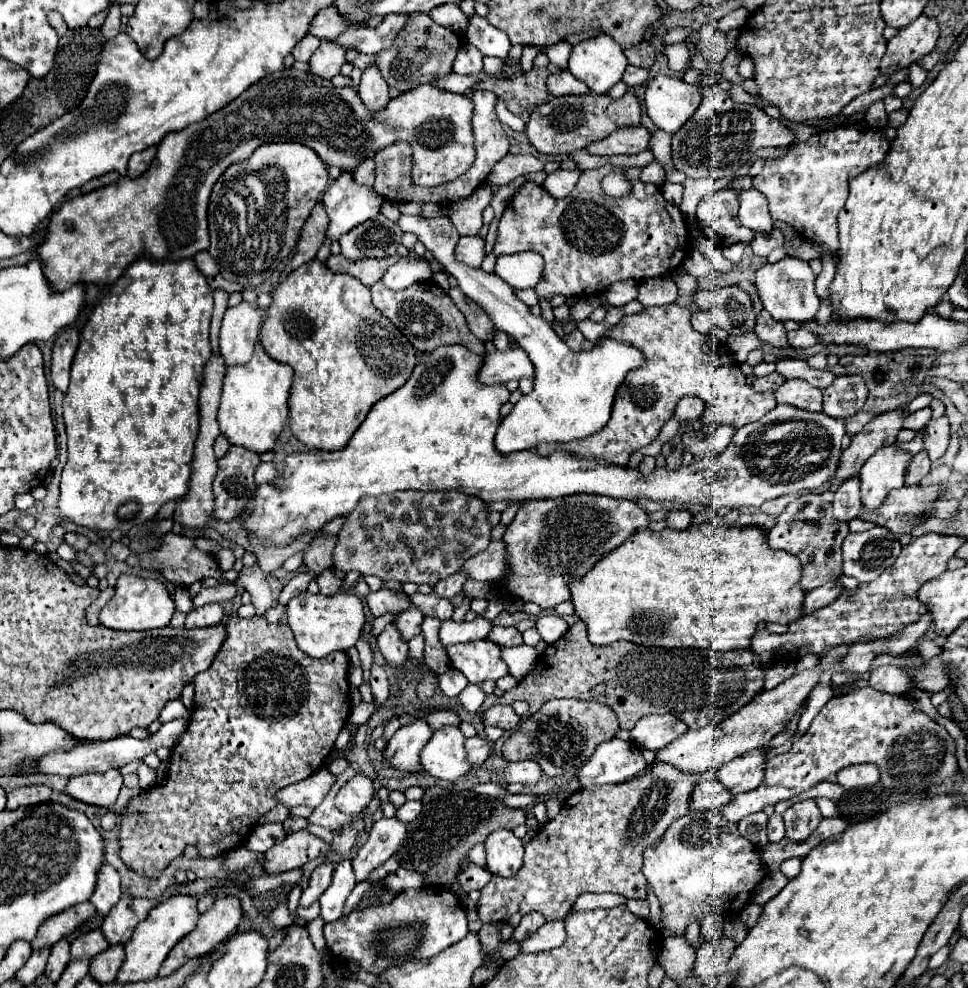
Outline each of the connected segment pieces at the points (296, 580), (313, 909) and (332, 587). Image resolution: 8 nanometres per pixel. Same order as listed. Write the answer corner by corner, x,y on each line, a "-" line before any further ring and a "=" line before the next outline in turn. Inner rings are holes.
298,573
296,577
292,577
286,585
284,585
284,589
280,591
280,597
278,597
278,605
286,605
296,593
302,593
302,591
306,591
306,587
308,587
308,583
310,583
310,575
308,573
=
316,900
309,908
297,907
297,914
307,921
312,921
320,915
319,901
=
326,569
320,575
316,575
316,583
320,585
320,593
324,593
324,595
338,593
338,589
342,585
342,581
336,579
336,575
332,573
332,569

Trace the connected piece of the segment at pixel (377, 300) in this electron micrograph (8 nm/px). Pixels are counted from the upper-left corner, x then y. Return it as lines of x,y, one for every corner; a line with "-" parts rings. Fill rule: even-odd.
378,281
370,289
372,289
374,305
382,311
382,315
386,315
408,337
408,341
418,351
430,353
438,345
444,345
444,343
464,343
470,347
470,351
476,351
480,355
486,353
484,343
480,343
480,339
476,339
472,335
472,331
468,329
462,311
452,303
452,299
434,281
416,283
416,285
410,285
400,291
392,291

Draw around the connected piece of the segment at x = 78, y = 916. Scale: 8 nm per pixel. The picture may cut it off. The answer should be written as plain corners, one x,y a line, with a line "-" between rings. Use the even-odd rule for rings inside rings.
82,903
80,907
72,907
72,911
62,911
60,915
52,915
44,927
40,927
40,935
32,941
32,949
50,949
60,939
72,935
84,921
96,915
90,903

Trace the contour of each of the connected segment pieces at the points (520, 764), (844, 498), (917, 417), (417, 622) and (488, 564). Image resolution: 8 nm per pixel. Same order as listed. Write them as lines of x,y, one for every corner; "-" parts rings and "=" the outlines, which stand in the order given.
516,761
506,765
506,783
520,783
522,787
534,787
542,777
542,769
536,761
=
858,475
842,481
842,485
834,493
832,505
834,505
836,519
850,521
858,515
858,509
860,509
860,477
=
924,407
924,409
920,409
920,411
914,411
910,417
906,417
904,427
906,427
906,429
912,429
912,431
918,431
918,429
922,429
922,427
930,421
930,417
932,417
930,407
=
416,607
404,611
404,615
400,615
400,617
394,619
394,627
398,629
400,639
402,639
404,643
408,643
412,637
420,635
422,619
424,619
424,615
422,615
420,609
416,609
=
492,541
486,551
468,559
468,563
464,563
462,571
468,575
468,579
496,583
506,573
504,543
502,541

